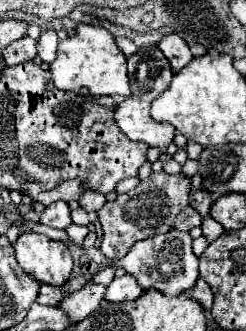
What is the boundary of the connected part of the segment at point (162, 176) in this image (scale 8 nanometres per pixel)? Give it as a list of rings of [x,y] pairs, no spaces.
[[[153,173],[151,177],[139,181],[139,185],[125,193],[117,195],[115,201],[107,201],[105,207],[99,211],[99,221],[103,227],[103,241],[101,251],[107,259],[115,261],[127,255],[127,251],[141,239],[147,239],[155,233],[167,233],[177,219],[177,215],[189,205],[189,191],[191,191],[191,177],[177,173]]]

